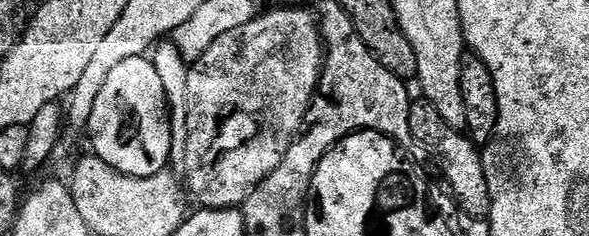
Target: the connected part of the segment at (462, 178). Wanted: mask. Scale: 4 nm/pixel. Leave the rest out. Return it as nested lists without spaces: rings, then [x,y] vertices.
[[[427,100],[419,101],[413,101],[408,108],[413,143],[417,147],[420,145],[436,161],[437,168],[444,173],[444,178],[448,181],[453,196],[460,201],[459,213],[476,218],[491,219],[492,201],[490,200],[490,188],[486,184],[486,172],[481,151],[468,139],[465,131],[450,128],[450,124],[446,124],[446,120],[442,120],[442,116],[438,116],[438,108],[434,108],[434,104],[430,104]]]

